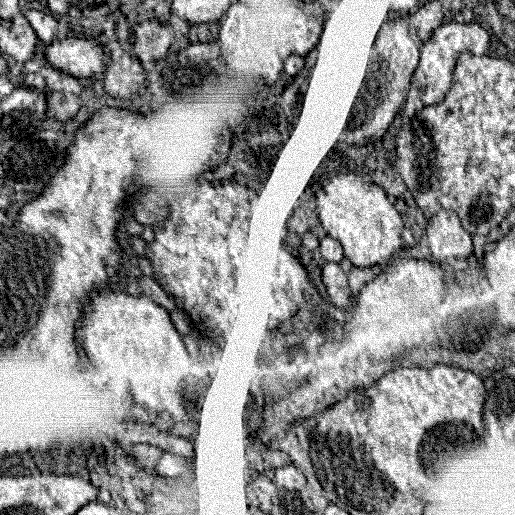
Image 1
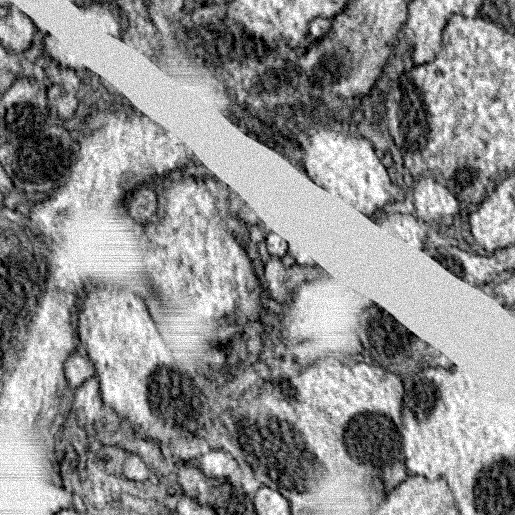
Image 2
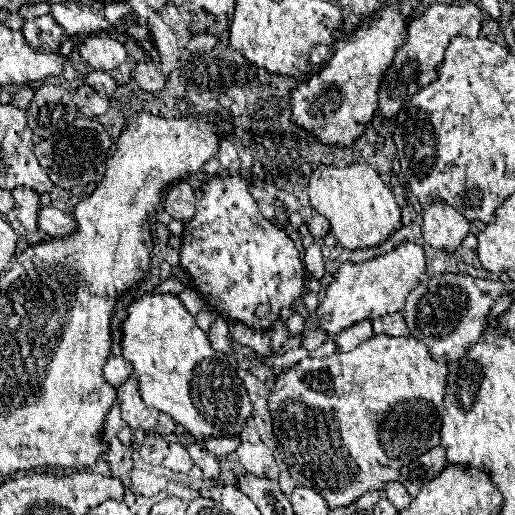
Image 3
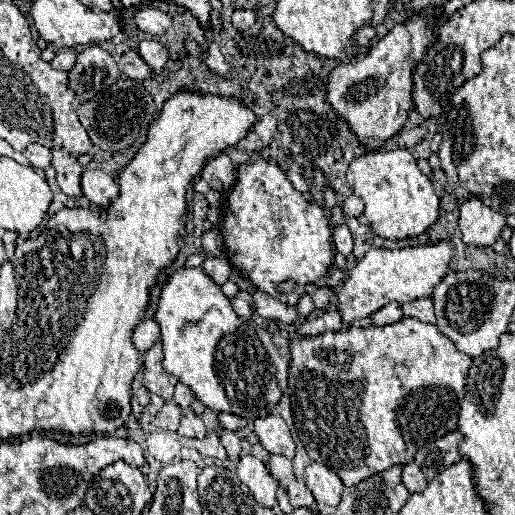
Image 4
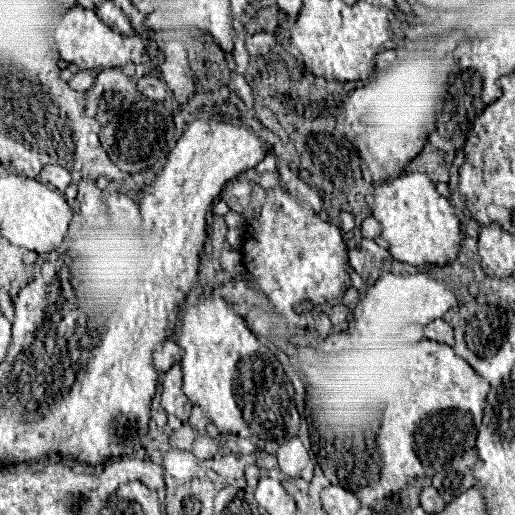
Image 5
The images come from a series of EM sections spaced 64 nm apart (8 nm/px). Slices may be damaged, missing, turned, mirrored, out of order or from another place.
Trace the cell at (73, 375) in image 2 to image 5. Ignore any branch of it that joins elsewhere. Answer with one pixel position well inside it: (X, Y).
(164, 359)

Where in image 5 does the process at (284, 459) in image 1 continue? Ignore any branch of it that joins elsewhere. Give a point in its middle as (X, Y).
(235, 443)

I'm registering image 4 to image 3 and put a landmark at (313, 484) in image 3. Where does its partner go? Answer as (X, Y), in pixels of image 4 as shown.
(328, 464)

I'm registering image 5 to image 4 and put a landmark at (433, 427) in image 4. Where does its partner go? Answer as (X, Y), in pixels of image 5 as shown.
(451, 450)

